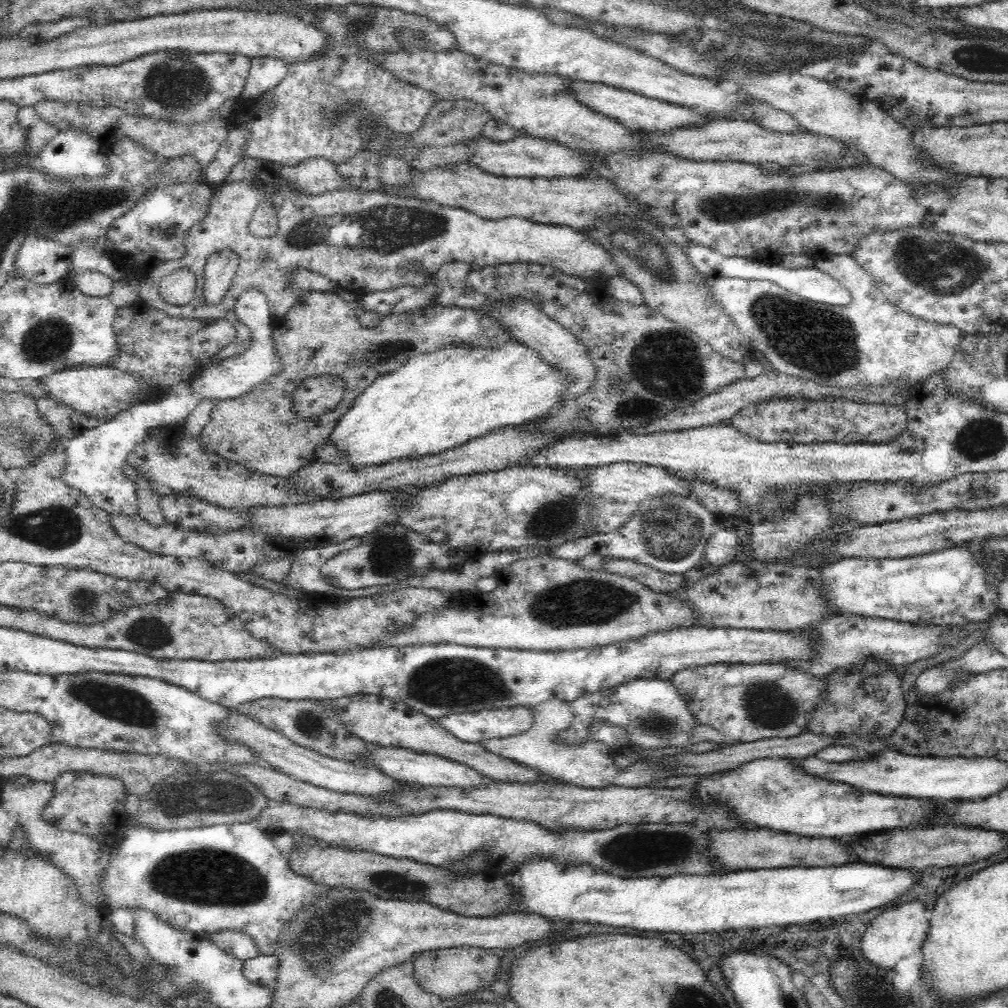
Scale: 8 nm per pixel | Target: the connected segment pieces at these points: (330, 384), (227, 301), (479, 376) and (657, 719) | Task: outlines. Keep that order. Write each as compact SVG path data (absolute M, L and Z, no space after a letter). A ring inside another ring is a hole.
M314 376L302 381L295 393L294 413L300 417L326 414L343 401L347 387L336 376Z
M230 182L213 186L213 194L207 202L205 214L202 220L194 223L184 235L185 255L180 260L162 261L157 264L139 281L139 298L141 302L164 310L172 316L191 319L226 319L236 327L236 338L220 352L211 362L216 363L226 360L248 350L252 344L250 327L247 327L236 315L236 302L242 292L256 289L261 292L269 304L269 311L273 318L280 318L295 304L306 291L292 288L284 279L284 273L291 266L303 266L306 269L327 276L332 282L343 289L348 289L355 295L370 291L390 290L392 287L402 285L421 285L425 283L430 273L436 273L448 263L471 263L480 266L494 266L506 263L533 262L541 265L554 265L563 273L575 277L586 278L612 278L622 277L620 265L612 259L610 251L606 247L590 239L590 235L577 231L571 226L555 224L540 224L520 217L508 217L498 221L489 221L480 218L471 210L461 209L460 206L444 206L434 201L417 199L416 197L404 197L382 193L380 191L359 191L350 186L338 187L320 194L302 193L295 188L289 188L286 184L274 184L270 192L264 194L264 190L257 188L253 182ZM269 201L275 206L278 219L278 230L274 236L266 238L254 237L248 230L248 222L256 206L261 202ZM220 250L234 251L239 256L238 270L230 288L224 298L217 303L208 303L204 297L203 272L208 256L220 252ZM187 266L195 270L198 278L198 287L191 302L178 306L160 297L160 280L168 274L172 274L181 267Z
M508 339L507 341L500 341L496 350L470 346L446 346L444 350L436 350L436 352L430 352L430 354L422 353L414 355L397 370L390 370L390 374L384 374L384 376L373 380L372 384L362 394L354 398L350 409L336 422L334 429L328 434L328 443L337 450L339 460L345 460L347 467L353 469L354 472L356 470L364 470L366 466L384 466L388 462L402 460L402 458L412 459L423 458L424 456L436 456L436 454L442 454L446 450L464 446L469 441L484 436L484 434L503 429L504 427L520 426L520 424L535 421L536 418L542 417L543 414L552 413L559 407L560 396L564 394L564 388L566 386L568 386L566 376L558 375L550 367L550 364L544 363L540 359L539 354L535 350L515 340Z
M641 678L623 682L606 692L586 694L570 702L570 705L576 716L574 724L558 736L564 743L579 743L589 737L587 728L592 721L606 721L624 727L630 735L630 744L638 744L642 748L691 745L689 730L696 719L687 709L687 703L680 698L679 691L671 681Z

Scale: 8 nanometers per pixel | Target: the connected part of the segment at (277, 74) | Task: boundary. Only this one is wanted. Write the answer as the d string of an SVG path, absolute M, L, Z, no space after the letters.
M254 58L250 64L245 87L238 97L240 101L252 101L272 91L288 72L288 64L277 58Z

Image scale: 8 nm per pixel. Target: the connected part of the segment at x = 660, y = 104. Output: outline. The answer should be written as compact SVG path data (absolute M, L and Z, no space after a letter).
M569 79L567 82L567 94L571 94L580 104L583 104L590 110L619 122L630 131L660 131L660 133L665 133L678 127L706 123L705 118L696 116L694 114L696 110L690 107L648 98L641 94L634 94L629 90L617 89L600 82Z

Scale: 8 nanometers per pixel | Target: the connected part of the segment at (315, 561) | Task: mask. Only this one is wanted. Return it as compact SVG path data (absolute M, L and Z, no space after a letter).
M364 536L347 538L339 543L330 543L321 548L307 548L300 554L291 557L291 575L283 585L290 588L300 588L308 592L327 594L334 590L334 586L328 583L322 576L322 565L326 564L330 558L348 550L350 547L360 546L364 542Z

